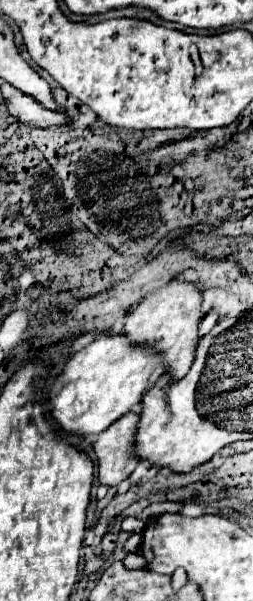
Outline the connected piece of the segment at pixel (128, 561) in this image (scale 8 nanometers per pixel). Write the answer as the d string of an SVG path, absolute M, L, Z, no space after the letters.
M129 552L129 554L123 558L123 566L125 566L127 570L147 568L147 560L145 560L143 556L139 556L139 554L133 554L133 552Z

